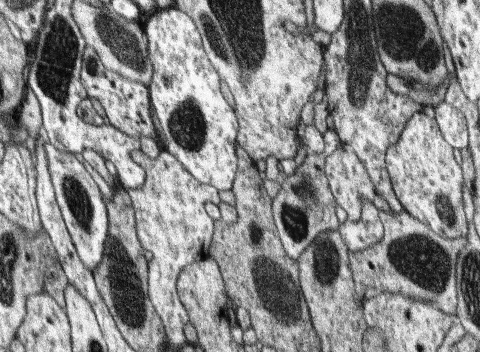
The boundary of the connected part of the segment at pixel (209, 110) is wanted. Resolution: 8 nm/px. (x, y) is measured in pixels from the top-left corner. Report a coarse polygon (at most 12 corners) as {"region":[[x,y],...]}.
{"region":[[189,14],[142,20],[161,148],[232,190],[238,118]]}

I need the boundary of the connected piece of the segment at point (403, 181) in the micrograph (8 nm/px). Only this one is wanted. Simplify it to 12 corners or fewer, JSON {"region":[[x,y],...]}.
{"region":[[414,113],[387,148],[404,211],[443,236],[462,168],[435,119]]}

